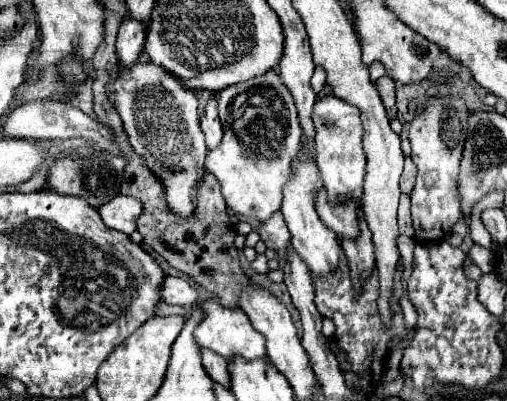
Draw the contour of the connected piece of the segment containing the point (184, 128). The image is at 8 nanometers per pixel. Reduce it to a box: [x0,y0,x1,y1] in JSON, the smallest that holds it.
[108,59,206,217]

